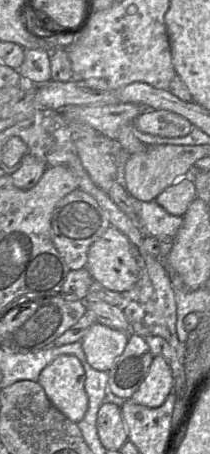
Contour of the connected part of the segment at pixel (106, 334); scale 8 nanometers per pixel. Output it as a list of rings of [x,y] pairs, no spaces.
[[[96,322],[80,342],[88,363],[97,371],[108,372],[123,353],[128,339],[128,333]]]

